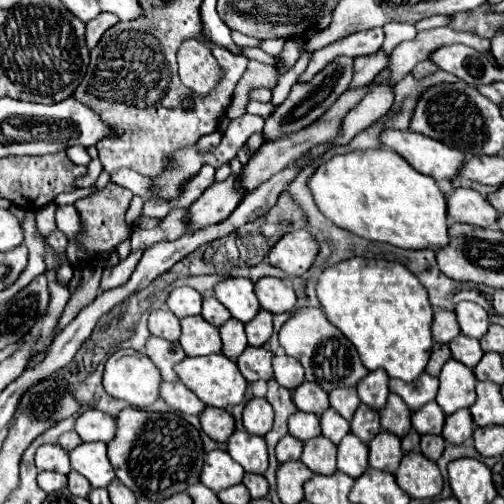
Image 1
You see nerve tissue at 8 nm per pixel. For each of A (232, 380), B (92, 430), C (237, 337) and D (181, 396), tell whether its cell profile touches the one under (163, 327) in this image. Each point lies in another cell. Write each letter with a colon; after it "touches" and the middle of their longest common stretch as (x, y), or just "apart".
A: apart
B: apart
C: apart
D: apart

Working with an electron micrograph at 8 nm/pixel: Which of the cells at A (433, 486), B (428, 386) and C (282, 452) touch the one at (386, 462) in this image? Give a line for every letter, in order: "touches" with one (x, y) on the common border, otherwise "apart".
A: touches (399, 463)
B: apart
C: apart

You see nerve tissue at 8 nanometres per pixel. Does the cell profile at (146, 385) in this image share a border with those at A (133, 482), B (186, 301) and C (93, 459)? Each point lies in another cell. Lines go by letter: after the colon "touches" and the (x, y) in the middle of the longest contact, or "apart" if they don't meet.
A: touches (137, 407)
B: apart
C: apart

